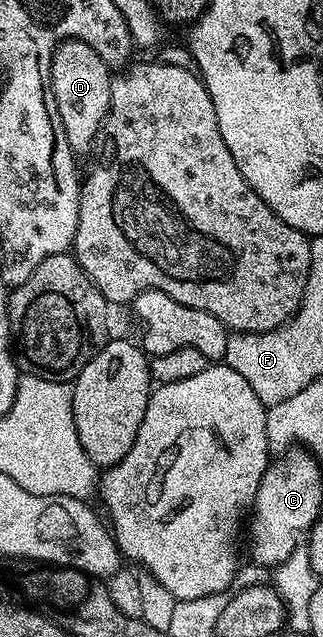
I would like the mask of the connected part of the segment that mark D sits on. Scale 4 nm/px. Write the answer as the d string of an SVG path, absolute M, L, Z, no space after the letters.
M65 39L55 48L51 58L51 88L65 137L76 156L83 157L100 138L103 122L109 113L112 78L112 68L99 56L97 49L85 45L85 41Z

